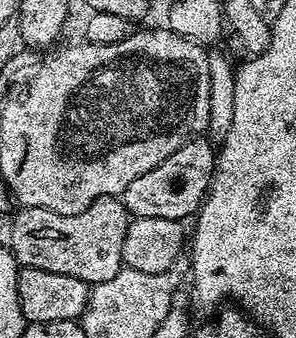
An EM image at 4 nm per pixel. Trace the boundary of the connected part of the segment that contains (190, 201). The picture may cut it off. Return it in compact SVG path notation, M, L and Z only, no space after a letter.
M195 137L184 144L176 153L172 153L156 169L148 169L128 189L123 191L120 198L127 211L133 218L164 217L186 221L201 207L203 199L210 190L210 180L214 178L216 151L205 138Z

